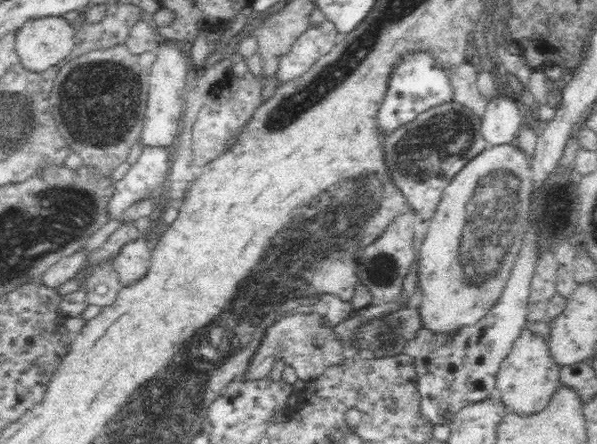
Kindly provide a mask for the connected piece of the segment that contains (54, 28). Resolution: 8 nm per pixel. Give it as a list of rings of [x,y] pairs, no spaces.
[[[62,16],[30,19],[17,30],[16,51],[22,65],[34,71],[46,70],[73,49],[75,30]]]

